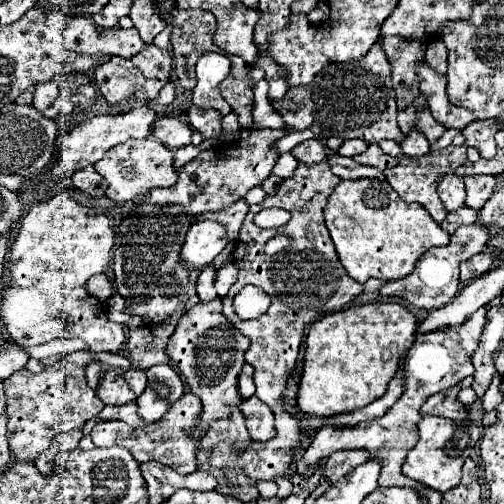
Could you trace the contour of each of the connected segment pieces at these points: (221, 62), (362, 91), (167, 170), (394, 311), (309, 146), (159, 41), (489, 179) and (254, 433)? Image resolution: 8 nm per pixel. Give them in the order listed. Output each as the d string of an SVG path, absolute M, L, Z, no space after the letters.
M205 53L197 61L195 70L199 83L193 89L193 103L203 109L217 109L221 115L231 113L231 105L227 105L219 91L219 83L229 75L229 59L219 53Z
M375 43L367 55L359 59L351 59L337 65L327 65L321 73L315 75L313 83L289 87L289 91L283 95L281 103L271 101L273 109L281 113L285 125L289 131L301 131L311 129L321 139L327 137L339 137L339 139L363 139L365 143L379 143L381 139L397 141L401 137L401 129L397 125L397 103L395 103L395 89L391 83L391 65L387 61L387 55L383 53L383 47Z
M155 137L145 139L129 139L123 145L107 151L107 155L95 165L101 167L103 179L109 183L107 197L123 203L123 201L139 201L155 187L171 187L177 181L177 171L173 167L173 151L159 143Z
M397 303L351 305L345 311L317 319L305 341L303 375L297 391L297 409L307 415L333 417L379 399L399 369L399 357L415 341L417 321Z
M316 138L309 139L301 145L297 145L291 155L297 159L297 161L303 161L303 163L321 163L325 159L325 147L319 143Z
M166 18L165 22L166 22L166 27L161 33L159 33L156 36L154 44L161 49L169 50L171 49L170 33L172 31L172 26L171 26L171 20L169 18Z
M471 175L465 177L465 205L471 209L483 209L485 201L493 195L495 177L493 175Z
M253 395L251 399L243 401L239 409L245 417L245 423L253 441L269 441L277 435L273 425L273 413L271 409L267 409L263 401L259 401L259 397Z

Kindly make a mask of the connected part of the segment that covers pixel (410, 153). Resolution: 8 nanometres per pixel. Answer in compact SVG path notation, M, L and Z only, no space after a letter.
M413 131L411 135L405 135L405 139L399 145L407 157L421 157L429 151L429 141L417 131Z

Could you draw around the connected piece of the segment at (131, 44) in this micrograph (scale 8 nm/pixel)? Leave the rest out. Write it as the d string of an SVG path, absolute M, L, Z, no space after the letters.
M73 17L63 37L65 37L65 47L79 55L109 53L109 55L133 57L145 47L135 27L107 29L101 32L97 31L93 21L87 17Z

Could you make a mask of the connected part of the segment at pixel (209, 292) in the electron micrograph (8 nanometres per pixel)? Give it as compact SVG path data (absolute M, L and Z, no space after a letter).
M209 265L201 271L199 281L197 281L197 295L201 301L213 301L217 297L215 287L213 287L213 279L215 279L215 269Z

